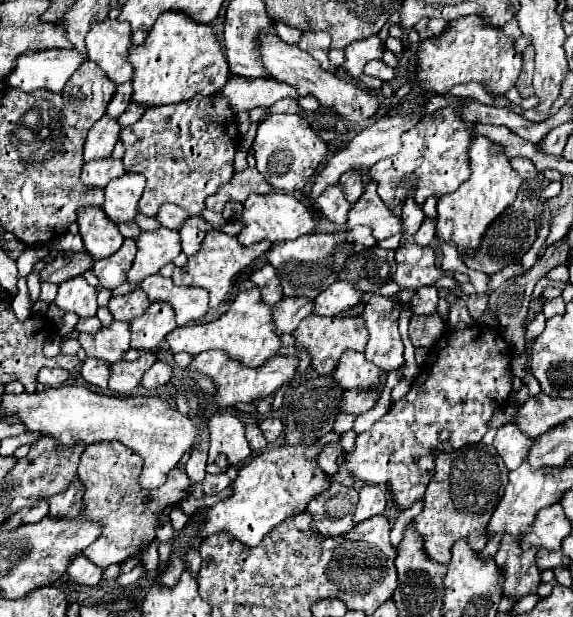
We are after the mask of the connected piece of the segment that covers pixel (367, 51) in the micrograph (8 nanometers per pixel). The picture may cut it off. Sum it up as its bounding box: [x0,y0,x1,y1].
[343,35,385,83]

